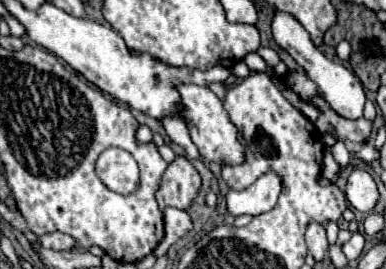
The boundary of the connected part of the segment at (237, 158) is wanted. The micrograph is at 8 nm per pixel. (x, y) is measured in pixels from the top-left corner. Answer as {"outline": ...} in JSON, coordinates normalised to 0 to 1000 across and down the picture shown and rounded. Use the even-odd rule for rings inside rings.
{"outline":[[[479,309],[479,316],[453,316],[453,331],[464,338],[469,368],[469,442],[479,450],[495,524],[510,539],[521,584],[531,599],[557,599],[557,606],[624,606],[624,591],[635,591],[630,561],[624,561],[624,524],[614,502],[614,480],[604,472],[604,457],[593,457],[593,428],[578,398],[578,383],[567,375],[567,361],[541,331],[541,323],[521,323],[521,316],[500,316],[500,309]]]}

